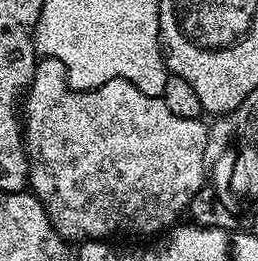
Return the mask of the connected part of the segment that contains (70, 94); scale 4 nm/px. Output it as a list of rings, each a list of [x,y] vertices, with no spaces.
[[[42,59],[23,100],[23,135],[25,151],[29,154],[28,187],[44,204],[50,224],[66,241],[104,241],[120,232],[156,237],[172,229],[195,194],[206,187],[205,147],[209,144],[209,132],[203,121],[173,114],[161,96],[143,94],[130,80],[108,80],[98,88],[79,92],[69,84],[61,63]]]

